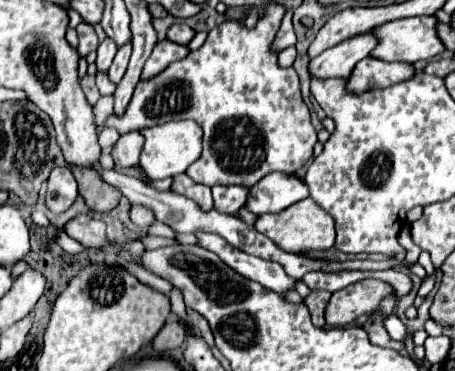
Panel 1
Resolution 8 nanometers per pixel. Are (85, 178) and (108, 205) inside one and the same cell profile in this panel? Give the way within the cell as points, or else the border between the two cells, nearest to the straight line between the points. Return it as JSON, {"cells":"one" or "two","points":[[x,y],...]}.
{"cells":"one","points":[[94,192]]}

